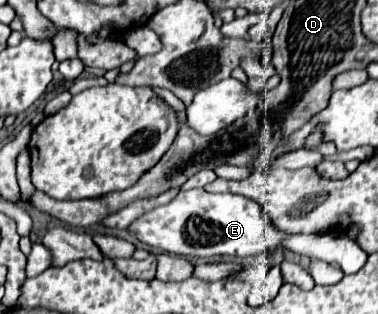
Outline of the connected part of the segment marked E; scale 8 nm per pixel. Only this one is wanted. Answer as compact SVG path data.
M195 188L189 192L179 190L179 194L165 206L159 206L141 218L137 218L129 230L145 242L147 246L179 254L179 256L239 256L239 258L255 258L261 254L273 254L277 250L285 250L283 242L291 234L283 234L283 230L275 230L275 224L269 218L263 218L261 206L255 200L247 200L237 194L215 194L203 188Z

